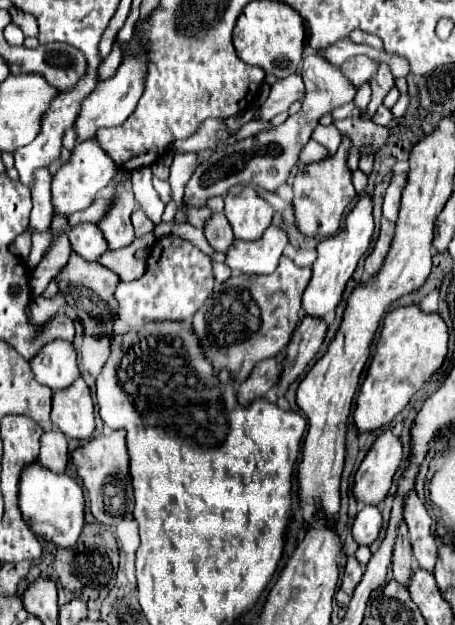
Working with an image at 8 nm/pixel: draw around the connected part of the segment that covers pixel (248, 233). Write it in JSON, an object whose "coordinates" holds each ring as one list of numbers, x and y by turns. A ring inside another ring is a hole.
{"coordinates":[[252,185,232,187,224,199,224,213,232,225,234,237,258,241,272,223,272,207,256,195]]}

